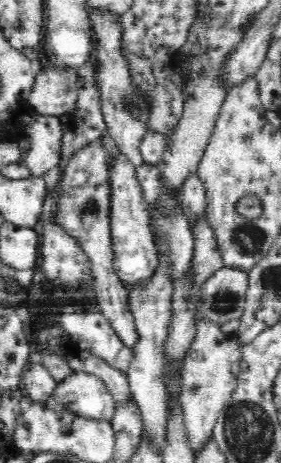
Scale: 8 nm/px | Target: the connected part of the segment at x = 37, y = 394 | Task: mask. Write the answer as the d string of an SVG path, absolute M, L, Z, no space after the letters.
M31 361L29 370L23 372L22 379L24 392L35 403L46 403L59 383L42 364L34 361Z

